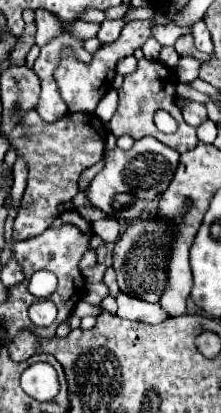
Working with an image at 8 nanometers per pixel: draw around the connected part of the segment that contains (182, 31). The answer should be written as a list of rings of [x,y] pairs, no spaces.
[[[173,21],[165,26],[154,25],[152,28],[153,37],[162,46],[173,46],[180,36],[189,34],[190,32],[191,26],[180,27]]]

